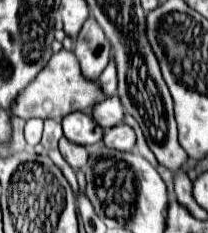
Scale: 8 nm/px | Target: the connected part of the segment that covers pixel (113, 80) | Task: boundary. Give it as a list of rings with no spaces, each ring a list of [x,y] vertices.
[[[113,61],[107,65],[107,71],[101,73],[97,83],[99,83],[99,87],[101,87],[105,97],[113,97],[115,95],[115,91],[117,91],[117,71],[115,71],[115,63]]]

